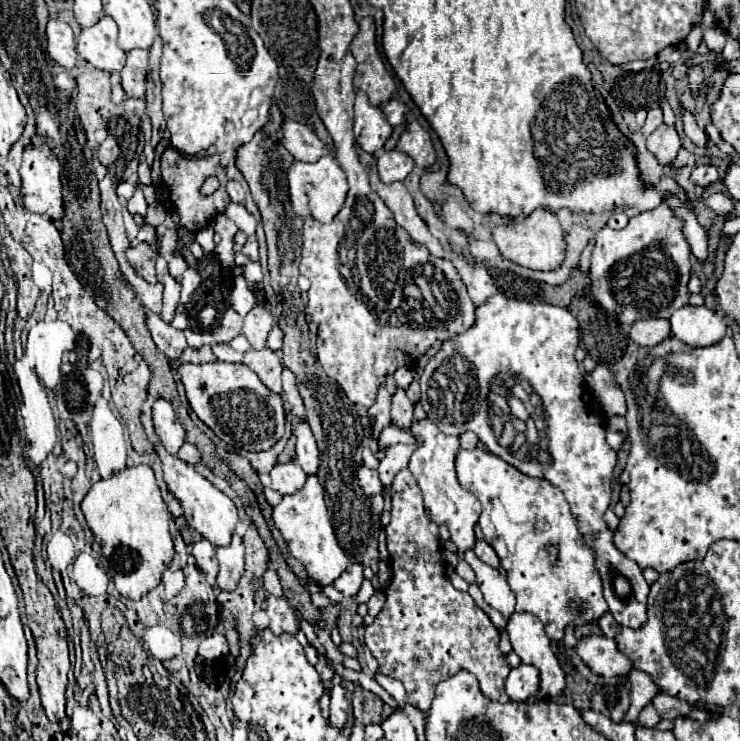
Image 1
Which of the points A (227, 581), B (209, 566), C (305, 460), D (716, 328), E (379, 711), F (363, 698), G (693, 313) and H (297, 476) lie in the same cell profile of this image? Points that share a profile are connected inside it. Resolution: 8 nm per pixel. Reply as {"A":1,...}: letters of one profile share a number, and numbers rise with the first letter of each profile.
{"A":1,"B":2,"C":3,"D":4,"E":5,"F":5,"G":4,"H":6}

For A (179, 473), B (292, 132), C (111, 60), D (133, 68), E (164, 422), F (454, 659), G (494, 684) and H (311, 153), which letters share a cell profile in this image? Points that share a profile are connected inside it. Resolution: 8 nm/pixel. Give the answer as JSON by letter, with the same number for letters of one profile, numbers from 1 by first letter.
{"A":1,"B":2,"C":3,"D":4,"E":5,"F":6,"G":6,"H":2}

